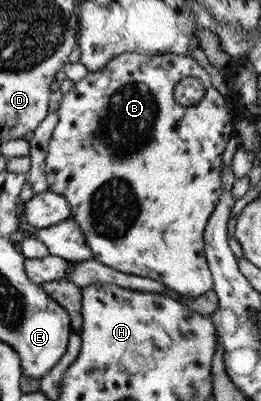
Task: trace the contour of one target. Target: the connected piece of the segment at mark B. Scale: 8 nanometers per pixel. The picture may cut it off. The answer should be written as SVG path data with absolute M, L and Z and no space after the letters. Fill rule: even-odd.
M136 52L119 54L112 58L102 70L88 73L79 82L75 82L69 92L63 94L60 107L55 111L58 114L58 124L51 134L47 147L47 156L44 162L45 178L48 191L54 194L59 193L70 203L72 219L84 233L93 258L124 274L142 276L160 282L160 285L163 285L168 292L182 301L193 300L214 289L213 278L208 263L206 263L204 230L220 201L223 152L230 136L235 134L233 118L226 110L227 105L226 97L214 88L209 74L198 64L198 61L190 56L178 56L178 54L148 55L136 54ZM187 76L200 78L206 93L196 105L186 107L178 104L173 98L174 87Z

